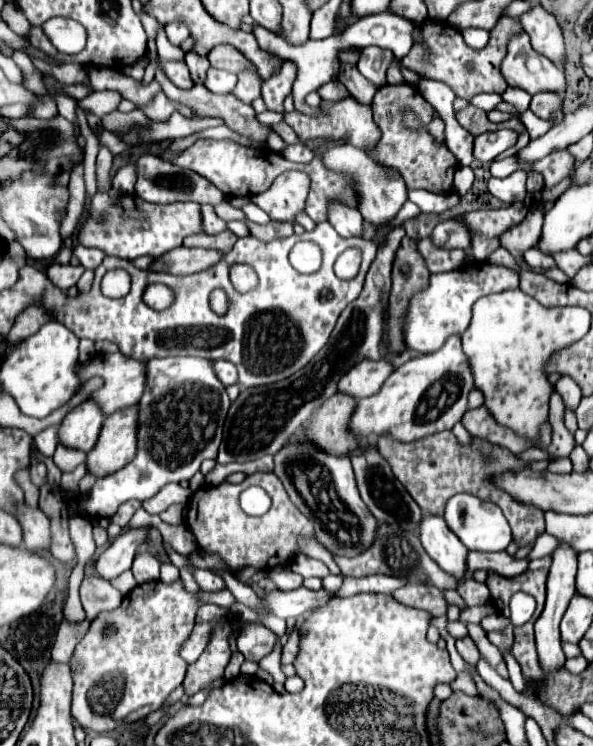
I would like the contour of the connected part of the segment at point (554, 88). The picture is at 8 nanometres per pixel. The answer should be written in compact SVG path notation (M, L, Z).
M519 31L509 39L501 71L511 87L521 87L531 95L543 91L563 95L567 91L563 67L555 65L545 55L535 53L525 31Z

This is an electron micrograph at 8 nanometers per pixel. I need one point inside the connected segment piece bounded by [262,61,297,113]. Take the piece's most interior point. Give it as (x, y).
(273, 90)

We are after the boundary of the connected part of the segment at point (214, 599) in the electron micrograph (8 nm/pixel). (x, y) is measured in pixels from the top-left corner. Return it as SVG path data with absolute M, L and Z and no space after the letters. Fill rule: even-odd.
M223 589L223 591L217 591L217 593L205 593L205 591L199 591L197 593L197 601L199 601L199 607L201 605L207 605L207 603L213 603L213 605L219 605L219 607L225 607L229 609L231 603L235 601L235 597L231 595L231 591Z

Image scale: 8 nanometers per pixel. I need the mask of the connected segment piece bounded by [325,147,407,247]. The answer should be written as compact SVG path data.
M337 147L325 153L325 163L333 169L333 171L351 171L351 175L355 175L357 183L359 183L359 191L363 191L363 207L361 207L361 215L365 221L369 221L375 227L375 245L383 247L387 243L389 235L379 235L381 227L391 225L391 221L397 217L399 209L403 207L403 203L407 201L407 187L403 183L403 179L399 179L399 175L395 175L395 169L389 169L393 175L391 183L383 183L383 179L379 179L379 167L375 167L375 163L371 163L371 159L367 159L367 155L363 151L355 151L351 147Z

